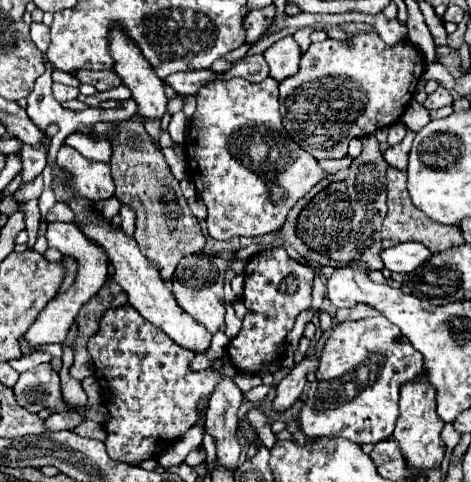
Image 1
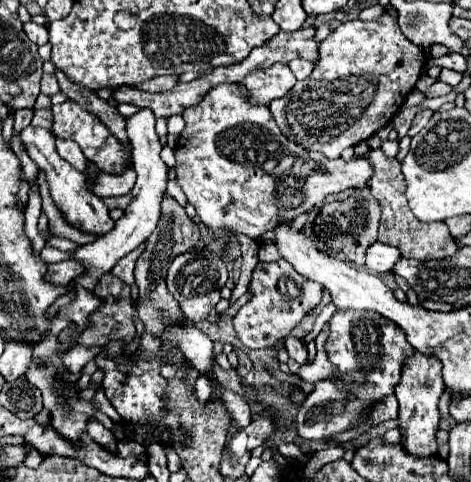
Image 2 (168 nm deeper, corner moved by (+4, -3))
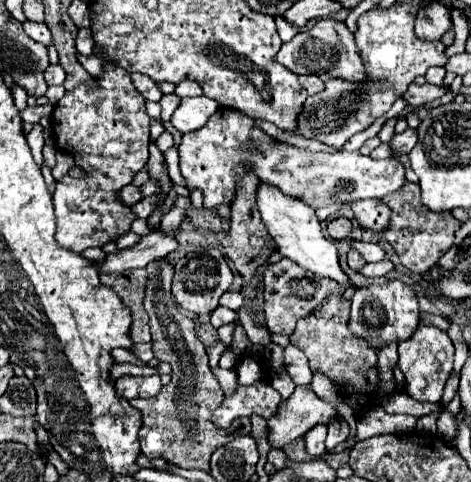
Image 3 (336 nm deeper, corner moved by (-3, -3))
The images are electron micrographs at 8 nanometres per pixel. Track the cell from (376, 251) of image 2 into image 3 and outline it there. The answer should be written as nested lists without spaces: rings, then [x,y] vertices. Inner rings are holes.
[[[352,238],[352,244],[350,246],[356,248],[366,262],[380,262],[380,260],[386,258],[384,248],[380,244],[376,244],[376,242],[364,242],[364,240],[354,240]]]

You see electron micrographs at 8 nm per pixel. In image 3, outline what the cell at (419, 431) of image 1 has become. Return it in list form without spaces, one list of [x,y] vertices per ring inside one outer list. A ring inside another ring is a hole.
[[[420,322],[416,332],[398,344],[398,366],[404,372],[406,384],[408,384],[408,394],[414,400],[424,400],[424,402],[438,402],[442,398],[444,384],[452,372],[452,360],[454,360],[454,346],[452,340],[448,338],[446,332],[442,332],[436,326]]]

